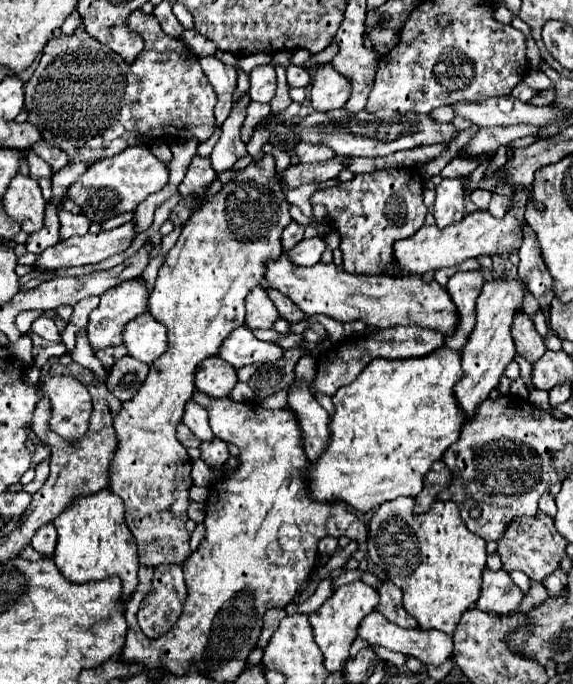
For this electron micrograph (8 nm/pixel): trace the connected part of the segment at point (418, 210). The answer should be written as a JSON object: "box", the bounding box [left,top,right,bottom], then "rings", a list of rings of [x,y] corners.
{"box":[310,167,426,273],"rings":[[[392,167],[392,169],[380,169],[374,173],[358,173],[354,179],[346,183],[336,183],[330,189],[314,191],[310,197],[312,205],[324,205],[330,225],[334,231],[342,235],[340,251],[344,255],[344,269],[350,273],[386,273],[390,271],[392,263],[392,243],[398,239],[406,239],[414,235],[426,217],[426,205],[422,201],[424,191],[424,179],[418,175],[416,169],[406,167]]]}

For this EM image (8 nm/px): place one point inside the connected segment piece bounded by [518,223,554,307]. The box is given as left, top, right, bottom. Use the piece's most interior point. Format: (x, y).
(540, 282)

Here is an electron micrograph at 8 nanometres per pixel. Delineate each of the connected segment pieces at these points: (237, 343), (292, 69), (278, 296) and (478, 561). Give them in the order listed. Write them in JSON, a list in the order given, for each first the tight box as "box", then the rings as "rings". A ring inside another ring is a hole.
[{"box":[218,325,282,369],"rings":[[[246,325],[232,331],[230,339],[226,339],[220,347],[218,357],[232,363],[236,369],[244,365],[256,365],[256,363],[274,363],[278,355],[282,355],[282,347],[276,343],[266,343],[254,337],[252,329]]]},{"box":[286,65,310,87],"rings":[[[290,65],[286,71],[286,77],[288,77],[290,87],[306,87],[310,81],[310,73],[298,65]]]},{"box":[266,291,304,323],"rings":[[[266,291],[266,293],[272,299],[272,303],[276,305],[280,317],[284,317],[290,323],[298,323],[304,319],[302,311],[298,311],[298,307],[294,307],[294,303],[290,303],[290,299],[286,299],[286,295],[282,295],[280,291]]]},{"box":[366,497,488,633],"rings":[[[414,497],[386,501],[374,511],[368,527],[366,553],[376,565],[376,571],[384,571],[388,581],[402,589],[404,609],[418,621],[418,625],[422,629],[440,629],[444,633],[452,633],[460,615],[476,603],[488,555],[484,539],[468,531],[454,501],[442,501],[442,507],[430,507],[426,513],[414,515]]]}]

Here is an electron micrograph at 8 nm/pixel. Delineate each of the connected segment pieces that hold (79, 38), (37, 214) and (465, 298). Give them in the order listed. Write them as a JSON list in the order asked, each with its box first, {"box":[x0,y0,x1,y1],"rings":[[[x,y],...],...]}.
[{"box":[24,9,216,163],"rings":[[[140,9],[132,11],[126,25],[144,41],[144,49],[134,63],[128,65],[104,43],[98,43],[98,39],[86,35],[86,29],[80,23],[72,35],[62,35],[46,43],[40,63],[24,87],[24,109],[28,113],[28,123],[38,127],[46,143],[62,149],[70,163],[94,163],[98,159],[122,153],[126,147],[144,145],[148,137],[154,143],[172,145],[188,139],[208,141],[214,133],[216,95],[210,81],[202,73],[202,67],[198,67],[198,57],[182,43],[182,39],[162,33],[154,15]]]},{"box":[4,175,46,235],"rings":[[[16,175],[6,193],[4,193],[4,209],[6,213],[20,223],[22,231],[32,235],[44,227],[44,211],[46,201],[42,197],[42,191],[36,181],[32,181],[26,175]]]},{"box":[446,269,484,351],"rings":[[[472,269],[472,271],[458,271],[450,277],[448,281],[448,291],[458,307],[460,313],[460,323],[452,335],[446,337],[446,347],[460,351],[466,345],[468,335],[474,329],[476,323],[476,313],[474,313],[474,303],[484,287],[484,275],[482,269]]]}]

